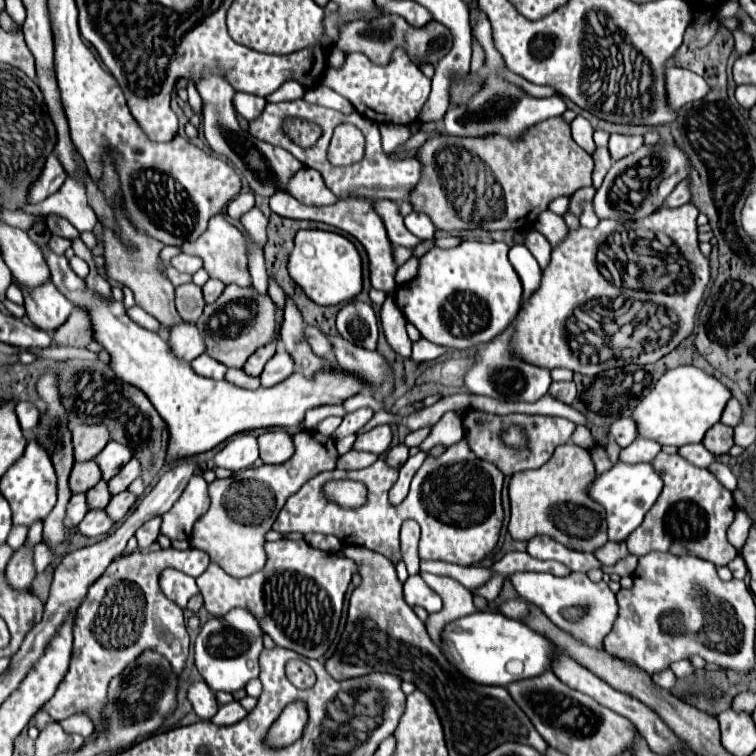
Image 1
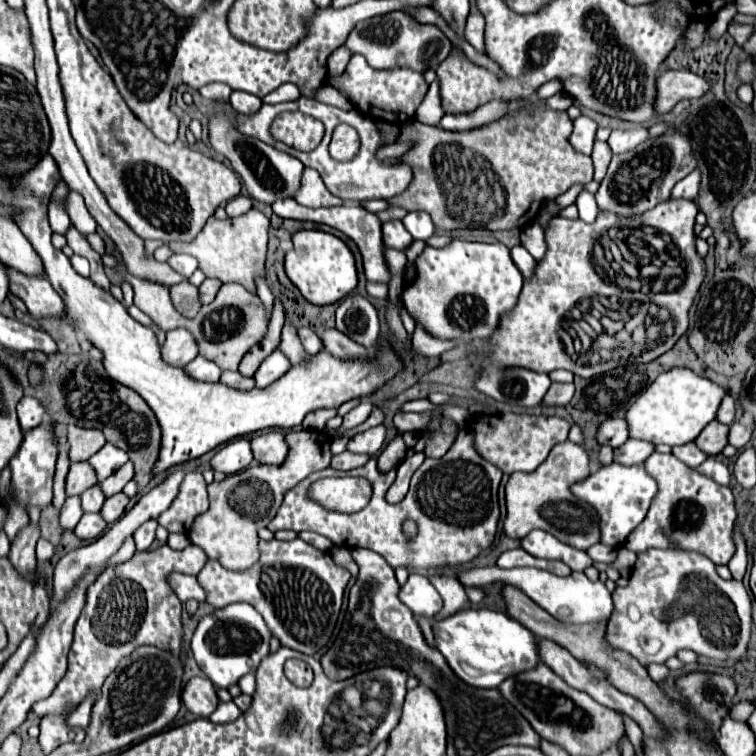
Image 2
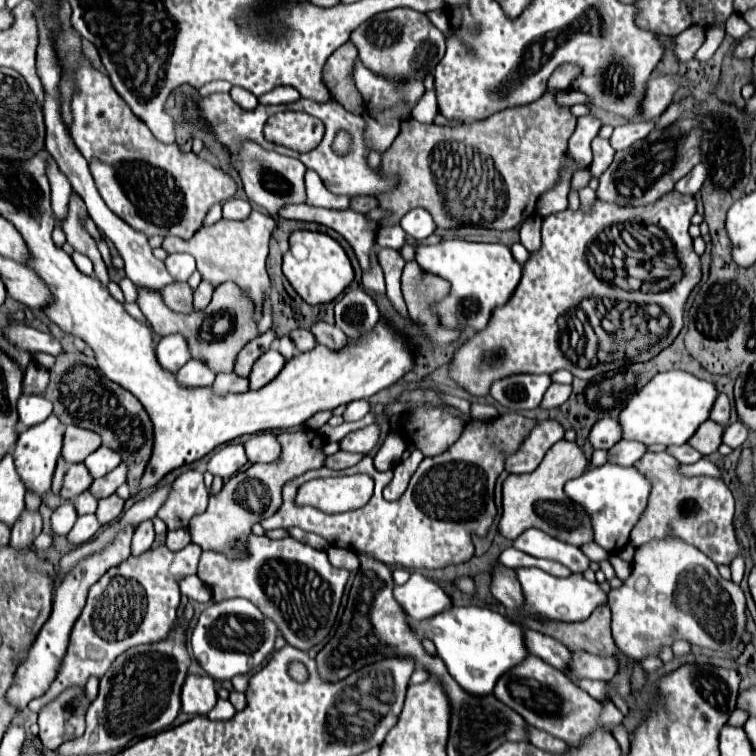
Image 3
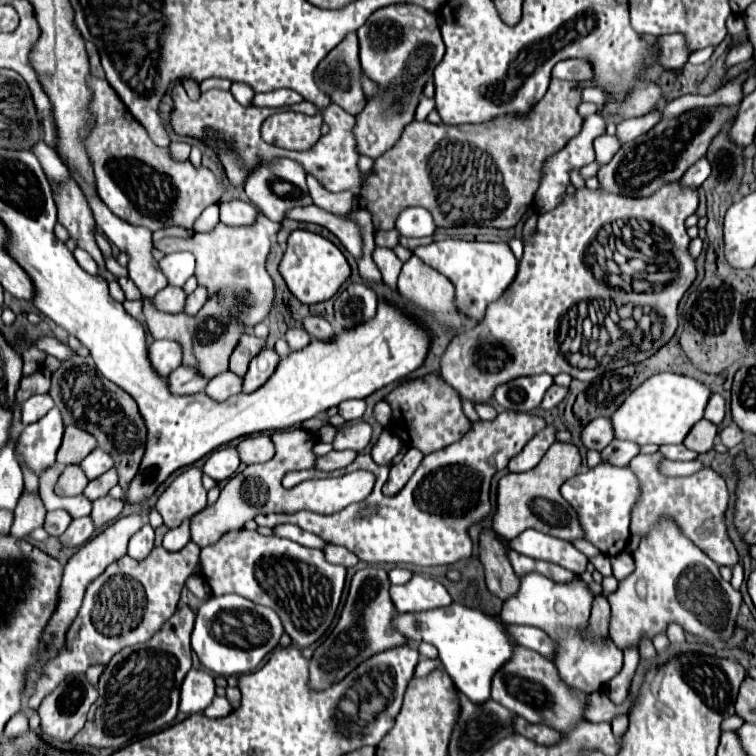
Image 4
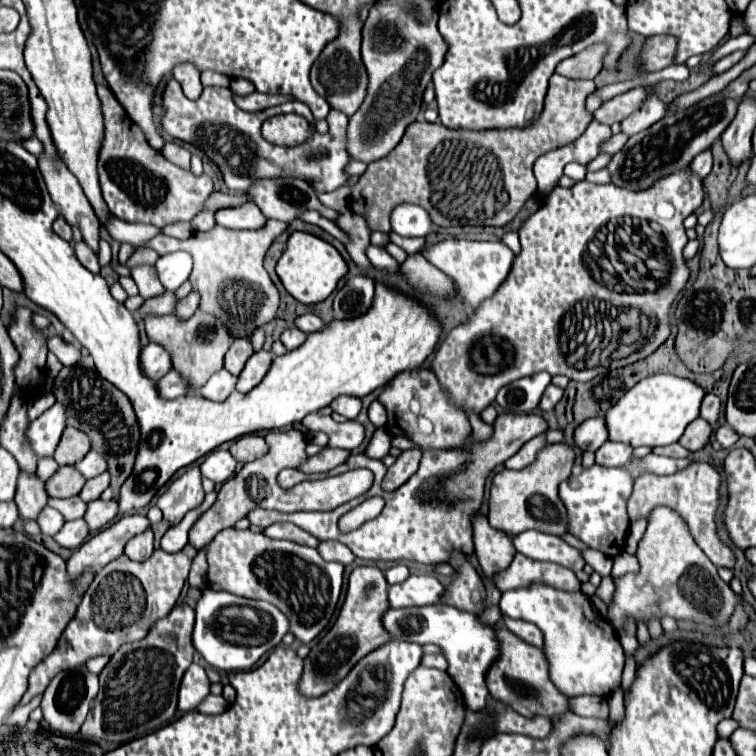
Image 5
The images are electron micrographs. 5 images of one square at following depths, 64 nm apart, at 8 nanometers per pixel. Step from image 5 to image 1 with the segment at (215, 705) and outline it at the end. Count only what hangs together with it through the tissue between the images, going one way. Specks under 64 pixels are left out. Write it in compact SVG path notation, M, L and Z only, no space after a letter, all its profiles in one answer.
M230 702L230 704L224 704L224 706L220 706L220 710L218 710L218 714L212 718L212 722L214 724L218 724L218 726L230 726L230 724L236 724L236 722L240 722L242 718L246 718L246 710L242 708L242 704L240 702Z

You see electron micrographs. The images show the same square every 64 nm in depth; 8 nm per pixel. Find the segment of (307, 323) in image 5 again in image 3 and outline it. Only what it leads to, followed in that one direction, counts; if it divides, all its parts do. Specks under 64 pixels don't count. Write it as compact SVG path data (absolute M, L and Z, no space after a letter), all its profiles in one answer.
M316 322L312 326L312 334L316 336L318 344L324 344L330 350L342 350L346 348L346 344L350 344L350 338L346 338L346 334L340 328L330 326L326 322Z

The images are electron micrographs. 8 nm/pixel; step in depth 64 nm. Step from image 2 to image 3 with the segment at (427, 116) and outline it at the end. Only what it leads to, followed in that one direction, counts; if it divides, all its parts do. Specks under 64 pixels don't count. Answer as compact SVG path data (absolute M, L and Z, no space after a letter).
M428 90L420 102L414 106L412 110L412 118L418 120L418 122L426 122L426 124L432 124L434 118L438 114L438 102L436 102L436 92L434 90Z

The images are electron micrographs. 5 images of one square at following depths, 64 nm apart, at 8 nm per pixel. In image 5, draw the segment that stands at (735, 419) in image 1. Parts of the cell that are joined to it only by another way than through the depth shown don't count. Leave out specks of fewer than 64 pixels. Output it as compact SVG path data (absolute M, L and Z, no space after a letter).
M706 394L704 400L702 400L702 408L700 408L700 416L704 420L708 420L710 424L716 424L718 422L718 416L720 416L720 408L722 408L722 402L716 394Z

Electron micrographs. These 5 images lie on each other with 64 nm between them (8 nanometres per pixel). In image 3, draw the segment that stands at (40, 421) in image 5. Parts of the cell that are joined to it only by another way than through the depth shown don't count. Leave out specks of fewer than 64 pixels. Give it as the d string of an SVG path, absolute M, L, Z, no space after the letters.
M48 416L44 422L24 430L16 442L16 448L12 452L12 458L14 458L14 464L16 464L16 472L20 476L20 480L24 482L26 490L32 490L36 492L40 498L44 498L50 490L50 484L52 484L52 474L54 474L54 468L56 468L56 460L60 456L60 450L62 450L62 434L58 432L62 430L62 424L58 422L56 416Z

